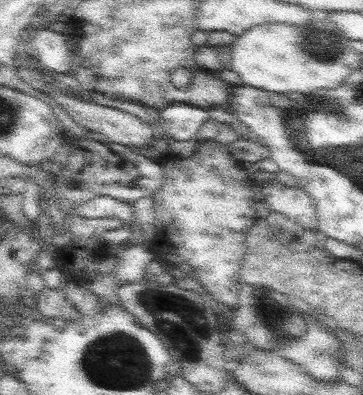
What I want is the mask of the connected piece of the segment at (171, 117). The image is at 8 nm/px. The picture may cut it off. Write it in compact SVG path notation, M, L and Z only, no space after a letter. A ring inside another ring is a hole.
M173 103L159 112L158 127L174 140L190 140L198 136L202 124L211 119L208 110L187 103Z

